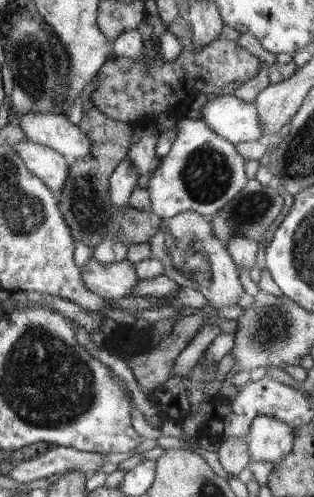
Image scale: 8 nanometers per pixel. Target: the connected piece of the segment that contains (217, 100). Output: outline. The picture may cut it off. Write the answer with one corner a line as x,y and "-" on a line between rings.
231,90
209,100
201,112
200,120
233,145
263,138
255,103
234,96

